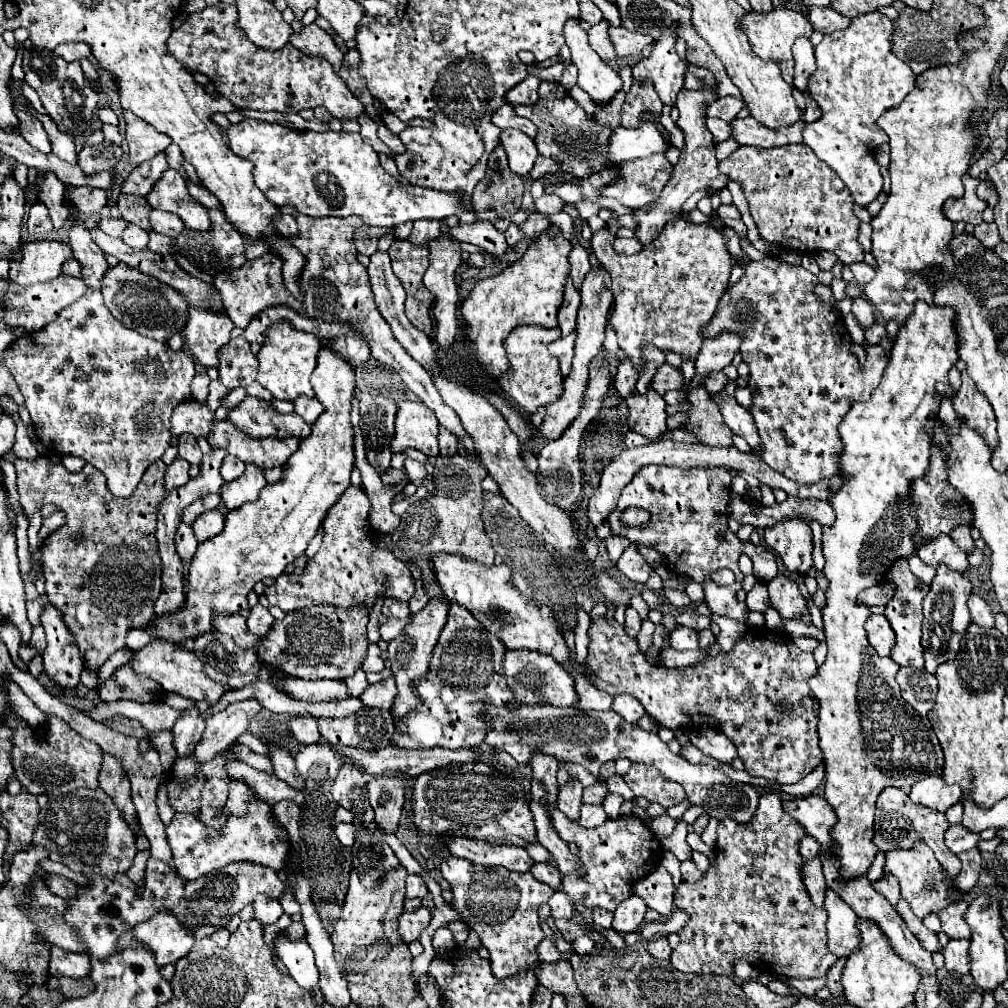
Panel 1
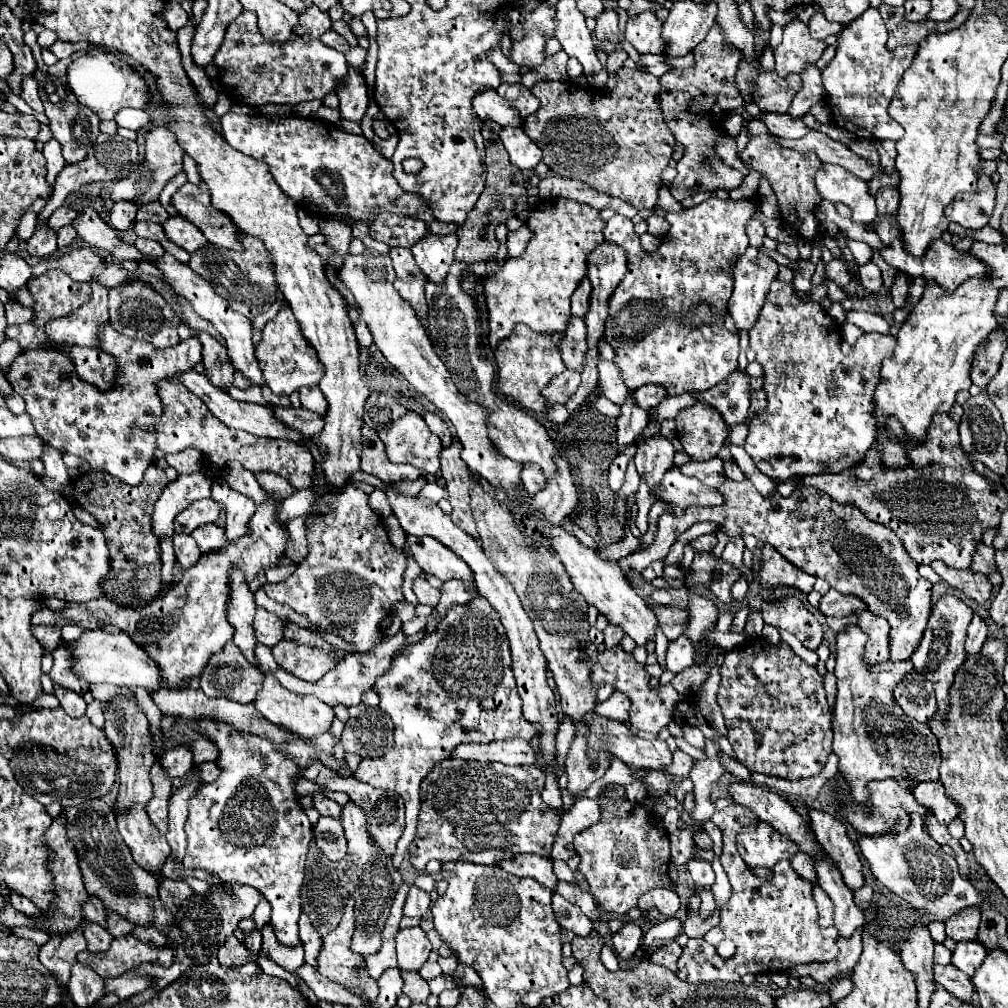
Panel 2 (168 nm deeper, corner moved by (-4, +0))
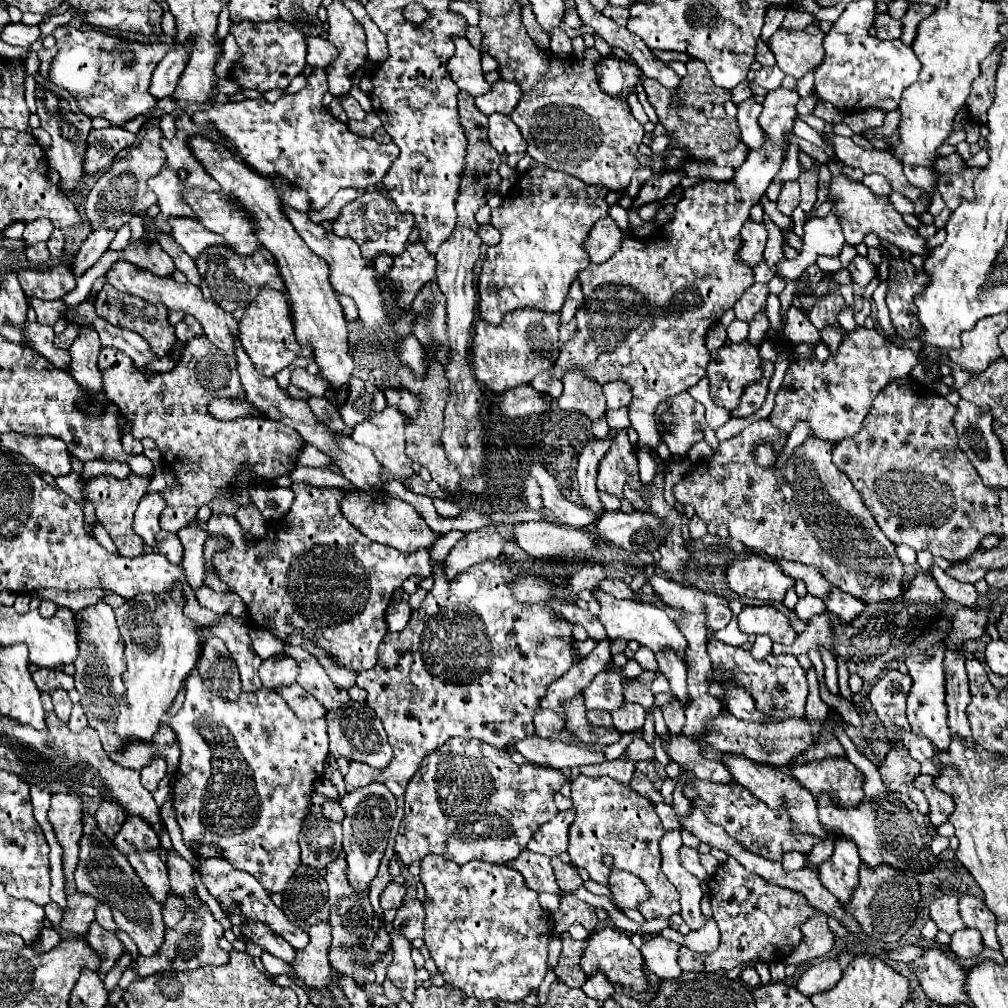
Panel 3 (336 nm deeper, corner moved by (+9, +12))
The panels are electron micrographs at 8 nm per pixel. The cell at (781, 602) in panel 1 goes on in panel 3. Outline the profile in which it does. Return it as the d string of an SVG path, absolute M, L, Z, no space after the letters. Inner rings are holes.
M746 606L738 616L738 628L746 634L766 634L772 642L784 642L786 646L792 644L796 638L794 628L790 626L790 618L772 606Z

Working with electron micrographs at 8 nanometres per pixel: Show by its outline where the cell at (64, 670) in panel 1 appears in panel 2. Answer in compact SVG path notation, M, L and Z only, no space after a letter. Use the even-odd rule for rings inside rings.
M55 686L55 696L59 698L61 702L61 708L73 716L73 718L79 718L85 714L85 708L87 708L87 702L83 700L81 694L75 694L73 690L63 690L61 686Z

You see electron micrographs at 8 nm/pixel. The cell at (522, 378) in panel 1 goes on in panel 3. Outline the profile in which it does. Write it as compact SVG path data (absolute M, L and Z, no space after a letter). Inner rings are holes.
M534 308L508 312L498 326L490 326L488 322L478 320L470 348L476 380L494 392L504 392L508 388L528 384L540 372L548 372L554 366L560 350L558 322L558 312L550 314Z

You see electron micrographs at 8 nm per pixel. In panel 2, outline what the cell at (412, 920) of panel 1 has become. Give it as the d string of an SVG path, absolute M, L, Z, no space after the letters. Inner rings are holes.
M421 926L399 930L395 942L401 970L419 970L431 952L431 942Z

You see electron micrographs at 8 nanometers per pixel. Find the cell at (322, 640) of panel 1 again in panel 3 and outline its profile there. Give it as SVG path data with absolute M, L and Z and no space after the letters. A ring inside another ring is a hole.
M274 656L260 664L260 680L266 688L274 690L278 686L292 686L298 676L298 666L290 658Z

